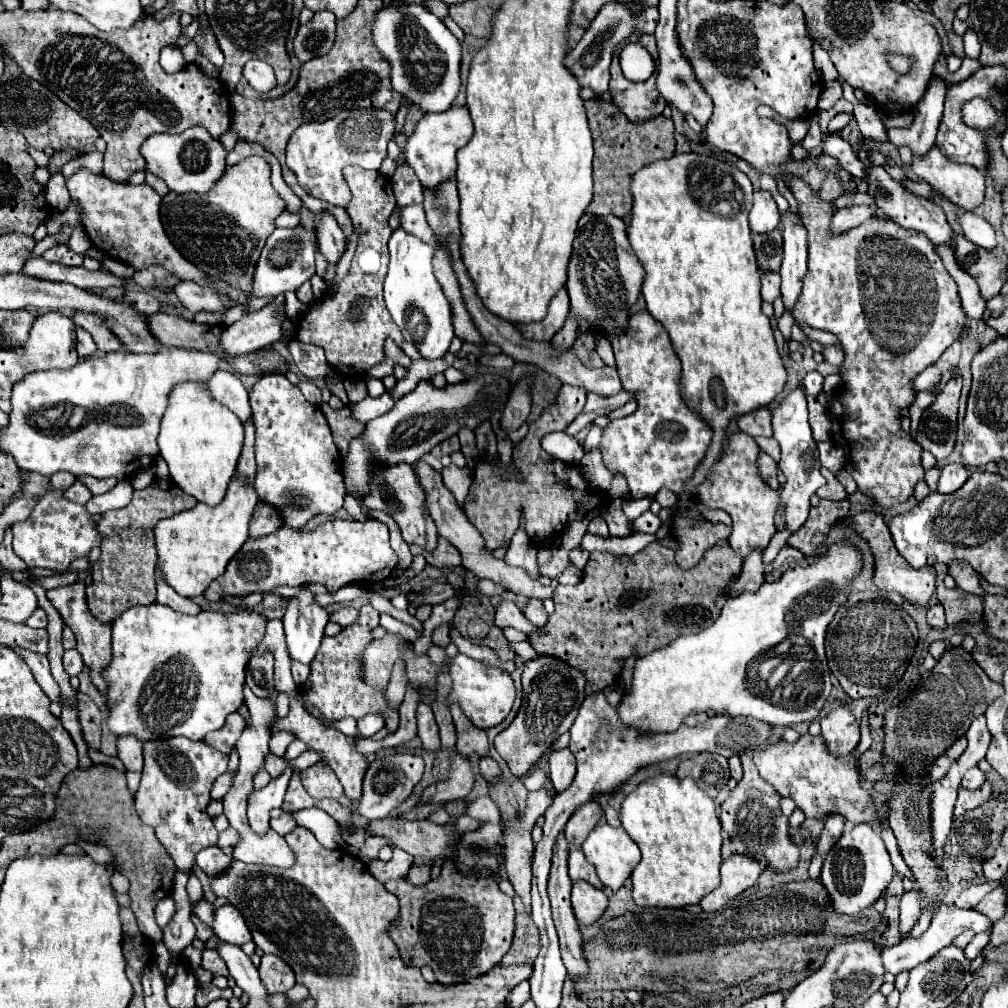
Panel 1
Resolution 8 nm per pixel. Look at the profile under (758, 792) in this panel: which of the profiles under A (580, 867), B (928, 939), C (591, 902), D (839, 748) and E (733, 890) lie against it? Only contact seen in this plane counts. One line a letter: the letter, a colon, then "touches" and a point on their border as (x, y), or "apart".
A: apart
B: apart
C: apart
D: apart
E: touches (747, 854)

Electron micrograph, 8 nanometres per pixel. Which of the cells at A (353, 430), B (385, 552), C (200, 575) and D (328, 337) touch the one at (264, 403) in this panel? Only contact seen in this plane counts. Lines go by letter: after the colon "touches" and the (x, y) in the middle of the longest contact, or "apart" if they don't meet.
A: touches (331, 432)
B: touches (292, 526)
C: touches (255, 490)
D: apart

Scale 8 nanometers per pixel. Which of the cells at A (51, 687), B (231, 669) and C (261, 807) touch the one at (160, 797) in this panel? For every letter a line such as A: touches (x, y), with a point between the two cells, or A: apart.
A: apart
B: touches (163, 739)
C: apart

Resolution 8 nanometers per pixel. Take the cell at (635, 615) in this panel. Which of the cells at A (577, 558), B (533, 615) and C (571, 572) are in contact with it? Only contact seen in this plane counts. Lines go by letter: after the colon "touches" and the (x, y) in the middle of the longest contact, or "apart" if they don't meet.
A: touches (586, 563)
B: touches (544, 623)
C: touches (573, 584)

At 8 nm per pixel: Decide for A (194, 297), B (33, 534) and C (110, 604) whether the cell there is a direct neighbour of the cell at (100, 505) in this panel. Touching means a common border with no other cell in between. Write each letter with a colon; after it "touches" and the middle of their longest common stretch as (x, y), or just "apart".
A: apart
B: touches (87, 510)
C: touches (121, 508)

